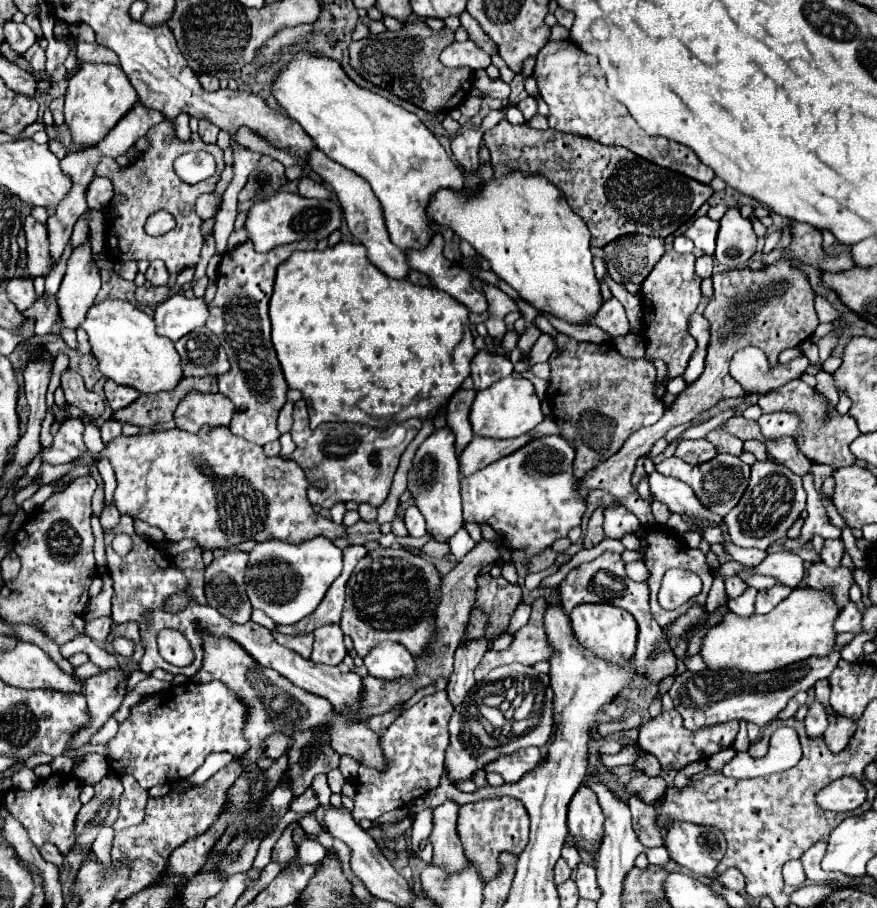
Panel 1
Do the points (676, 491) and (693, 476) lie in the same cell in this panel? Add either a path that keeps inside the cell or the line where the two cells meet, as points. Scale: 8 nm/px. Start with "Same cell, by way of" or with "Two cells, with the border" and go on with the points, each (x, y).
Two cells, with the border (656, 471), (664, 474), (664, 476), (674, 477), (685, 482), (692, 488), (696, 498), (704, 505), (704, 508), (713, 512)

